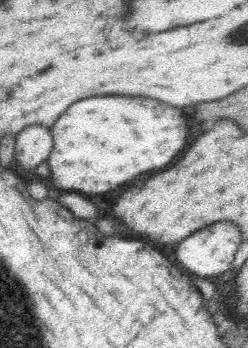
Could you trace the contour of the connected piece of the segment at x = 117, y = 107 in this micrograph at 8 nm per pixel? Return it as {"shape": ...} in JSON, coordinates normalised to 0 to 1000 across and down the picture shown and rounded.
{"shape":[[[363,279],[290,296],[250,336],[234,336],[198,368],[210,388],[210,431],[185,454],[202,511],[194,520],[234,546],[331,549],[363,560],[427,555],[532,509],[605,486],[661,486],[694,451],[742,428],[758,388],[758,348],[726,313],[581,284],[581,279]]]}

